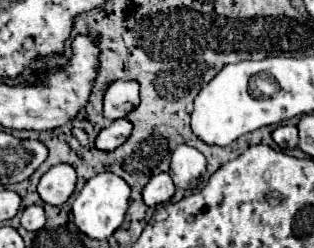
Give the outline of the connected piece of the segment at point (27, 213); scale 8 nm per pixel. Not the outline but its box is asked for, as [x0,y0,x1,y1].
[20,206,46,232]

